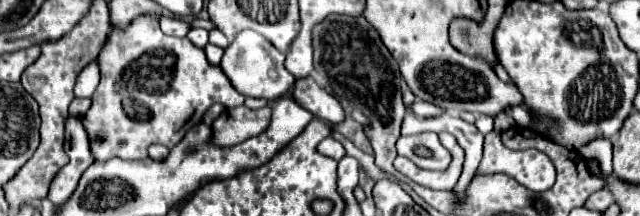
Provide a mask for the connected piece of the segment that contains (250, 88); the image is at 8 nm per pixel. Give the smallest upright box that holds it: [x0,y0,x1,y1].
[220,31,296,101]

